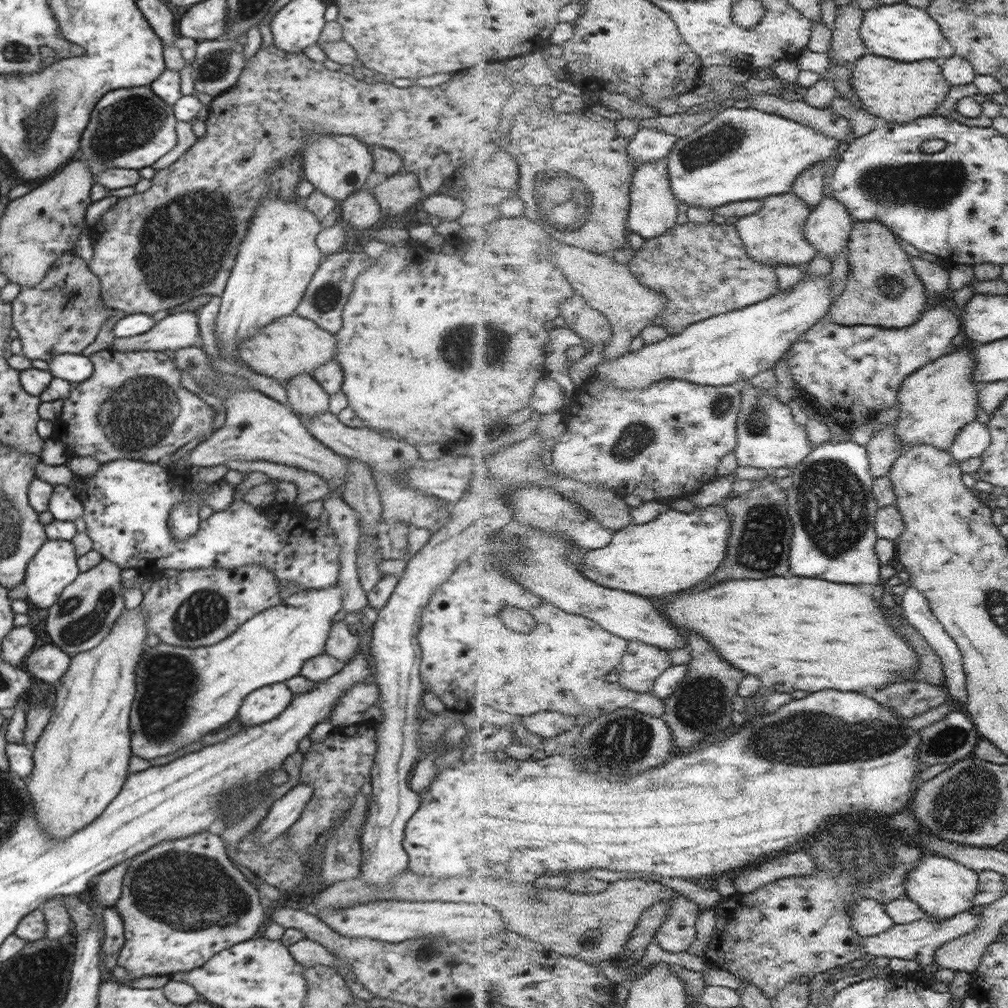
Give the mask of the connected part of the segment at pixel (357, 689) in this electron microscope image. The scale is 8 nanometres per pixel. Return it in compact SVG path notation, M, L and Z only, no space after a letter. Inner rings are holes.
M356 683L340 697L326 722L335 725L335 728L353 727L363 720L364 710L378 706L378 702L379 688L376 684Z

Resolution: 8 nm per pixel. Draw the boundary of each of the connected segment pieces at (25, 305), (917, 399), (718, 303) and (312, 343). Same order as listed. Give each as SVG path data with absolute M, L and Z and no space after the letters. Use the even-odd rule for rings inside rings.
M72 251L64 252L49 271L40 284L26 288L21 286L20 294L11 303L12 326L18 332L18 338L22 343L22 354L32 360L50 362L53 356L59 354L80 354L94 342L102 324L109 322L111 318L108 306L101 305L101 287L99 278L87 267L86 262Z
M956 349L954 353L922 366L905 380L901 388L901 421L897 431L908 446L931 444L948 450L961 430L977 418L979 396L973 379L976 367L973 351Z
M692 223L676 226L668 234L646 239L645 245L634 252L630 266L642 284L670 299L661 316L672 336L682 334L689 326L714 316L740 310L772 299L780 291L781 278L777 268L762 264L748 254L748 248L734 224Z
M295 312L280 316L258 331L257 335L246 337L237 348L237 354L248 368L258 375L286 382L296 376L312 374L318 366L334 359L337 349L337 336L320 328L316 322Z

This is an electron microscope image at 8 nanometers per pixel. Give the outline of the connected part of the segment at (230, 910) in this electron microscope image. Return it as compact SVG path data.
M211 829L202 832L202 834L188 836L188 838L178 838L178 840L160 842L160 844L156 844L154 848L150 848L148 852L140 853L131 859L131 863L123 878L121 897L113 906L123 922L125 943L118 955L117 966L122 966L122 968L126 970L125 983L136 980L137 978L142 978L142 976L172 976L172 974L176 972L186 972L193 968L198 968L221 950L230 948L239 942L252 939L252 936L260 930L260 927L269 920L269 904L265 902L258 889L256 889L256 886L250 883L234 863L230 861L226 853L226 845L220 836L219 830Z

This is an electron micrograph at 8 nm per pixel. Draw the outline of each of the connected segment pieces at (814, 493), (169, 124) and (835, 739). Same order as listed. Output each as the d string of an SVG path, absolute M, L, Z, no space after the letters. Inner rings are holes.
M850 440L825 442L815 448L804 463L794 468L793 486L788 489L790 513L795 524L791 570L808 578L824 578L848 584L880 584L882 562L876 553L879 532L877 516L881 510L875 492L877 479L867 445Z
M150 85L119 88L102 96L91 112L79 144L81 157L94 180L104 169L138 170L162 160L177 145L177 120L172 112L173 107L156 96Z
M830 688L817 693L811 693L807 697L804 697L804 699L794 699L789 704L782 705L775 713L763 713L751 718L750 722L746 723L746 726L743 726L738 734L734 734L734 736L732 736L730 740L726 740L726 742L708 745L706 750L702 748L702 750L698 750L698 752L680 754L680 756L676 756L672 762L668 762L666 766L654 768L654 770L650 770L650 772L644 772L644 774L634 776L632 780L624 780L624 782L618 782L618 784L616 784L616 782L610 782L608 778L602 778L602 776L596 778L596 774L590 772L588 768L582 768L578 760L574 762L574 756L578 754L578 750L574 750L574 748L568 748L566 752L561 752L560 756L555 754L546 757L539 754L534 755L527 760L517 760L516 758L510 757L509 753L455 753L449 758L435 761L438 768L438 770L436 770L436 780L432 780L432 784L430 784L424 792L419 792L420 808L416 810L416 814L414 814L414 816L408 820L408 824L406 824L404 850L406 850L408 856L410 856L409 868L414 874L420 874L420 876L436 876L436 878L450 878L450 876L492 876L492 878L498 878L498 880L510 876L510 880L514 880L514 882L536 882L536 876L542 876L542 874L548 874L548 872L564 872L564 870L580 870L580 868L582 868L582 870L588 870L588 868L609 868L616 872L640 872L640 874L643 874L643 878L648 878L646 876L649 876L649 874L655 874L656 876L662 876L664 878L683 878L692 881L705 880L706 878L716 879L717 877L722 876L722 874L727 874L727 872L733 874L734 872L740 871L742 868L747 868L747 866L755 865L756 863L764 861L762 860L764 856L774 856L774 854L778 854L778 852L786 852L786 850L790 852L796 844L800 844L800 840L808 840L808 836L816 836L816 834L820 834L820 832L824 830L824 826L826 826L830 820L838 818L838 816L850 816L850 814L856 814L856 812L858 812L858 814L890 816L890 814L902 812L902 810L910 804L910 800L914 798L914 780L918 778L918 772L920 772L918 770L918 767L920 767L918 749L918 745L920 745L920 732L918 732L918 728L908 726L906 719L906 717L900 716L898 712L894 712L892 708L886 708L886 705L880 704L878 700L875 700L874 696L868 698L868 696L862 694L862 692L844 692L843 690Z

